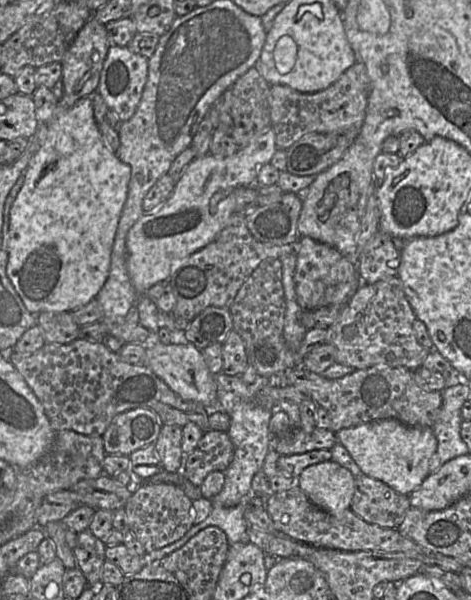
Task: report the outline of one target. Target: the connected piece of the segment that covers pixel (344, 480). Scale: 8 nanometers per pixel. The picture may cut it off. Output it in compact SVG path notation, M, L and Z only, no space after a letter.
M334 461L305 468L297 485L313 504L332 515L341 515L351 508L355 477Z

